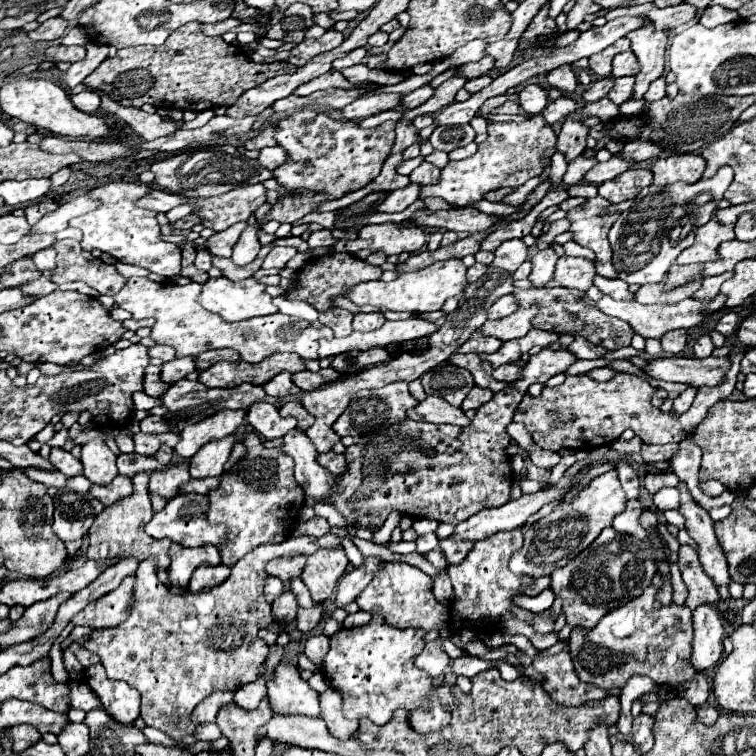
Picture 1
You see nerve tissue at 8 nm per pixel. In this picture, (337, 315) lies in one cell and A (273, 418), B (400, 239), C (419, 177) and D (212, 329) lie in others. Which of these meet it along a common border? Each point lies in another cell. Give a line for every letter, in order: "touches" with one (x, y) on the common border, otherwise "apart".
A: apart
B: apart
C: apart
D: touches (327, 327)

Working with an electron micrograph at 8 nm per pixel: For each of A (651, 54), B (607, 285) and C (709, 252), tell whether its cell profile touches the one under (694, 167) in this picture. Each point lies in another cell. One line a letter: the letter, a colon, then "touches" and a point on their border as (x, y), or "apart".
A: apart
B: apart
C: apart

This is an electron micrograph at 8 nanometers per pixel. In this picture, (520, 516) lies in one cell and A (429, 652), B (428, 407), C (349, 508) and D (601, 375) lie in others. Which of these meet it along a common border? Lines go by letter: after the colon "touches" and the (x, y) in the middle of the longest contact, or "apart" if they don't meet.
A: apart
B: apart
C: touches (481, 510)
D: apart

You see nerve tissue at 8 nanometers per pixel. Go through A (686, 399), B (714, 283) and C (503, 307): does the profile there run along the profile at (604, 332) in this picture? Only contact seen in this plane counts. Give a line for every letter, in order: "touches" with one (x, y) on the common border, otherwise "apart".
A: apart
B: apart
C: touches (514, 300)

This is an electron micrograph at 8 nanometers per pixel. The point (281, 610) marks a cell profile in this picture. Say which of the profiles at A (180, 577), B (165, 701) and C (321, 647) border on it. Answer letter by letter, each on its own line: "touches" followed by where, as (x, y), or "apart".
A: apart
B: touches (272, 613)
C: apart

